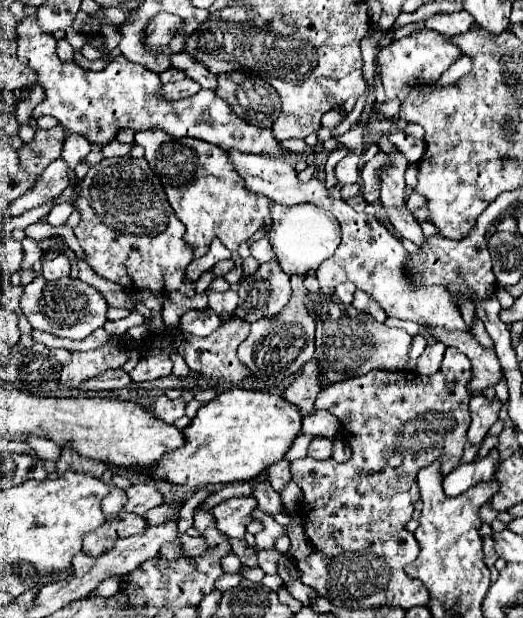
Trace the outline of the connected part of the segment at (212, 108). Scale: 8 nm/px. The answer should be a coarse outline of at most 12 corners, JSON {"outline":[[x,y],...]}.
{"outline":[[36,16],[18,58],[54,116],[92,144],[162,128],[222,150],[294,156],[212,90],[166,104],[122,54],[100,72],[60,62]]}

